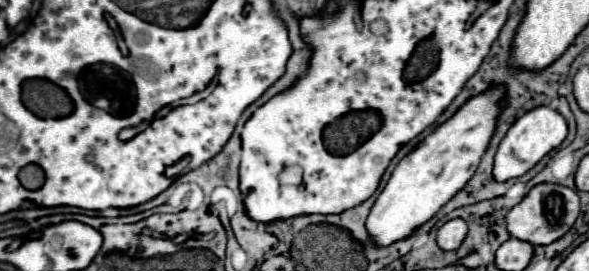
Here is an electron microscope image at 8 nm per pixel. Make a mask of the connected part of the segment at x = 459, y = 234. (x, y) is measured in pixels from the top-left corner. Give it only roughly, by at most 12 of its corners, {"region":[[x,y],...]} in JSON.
{"region":[[450,219],[438,229],[438,245],[454,251],[466,237],[464,219]]}

